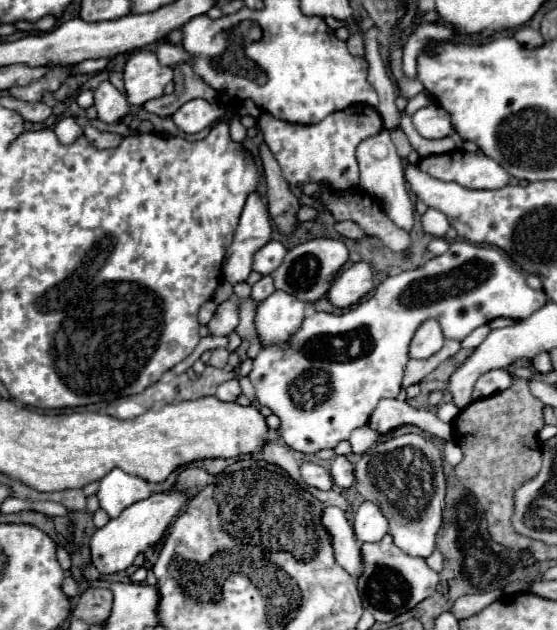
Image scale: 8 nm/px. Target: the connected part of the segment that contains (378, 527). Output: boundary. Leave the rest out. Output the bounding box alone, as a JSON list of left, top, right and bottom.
[353,501,387,543]

